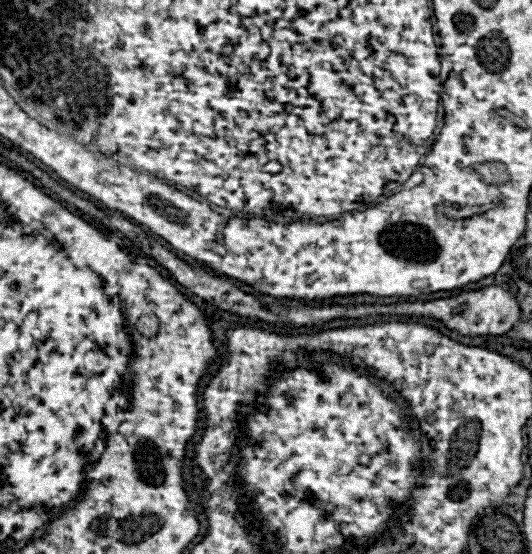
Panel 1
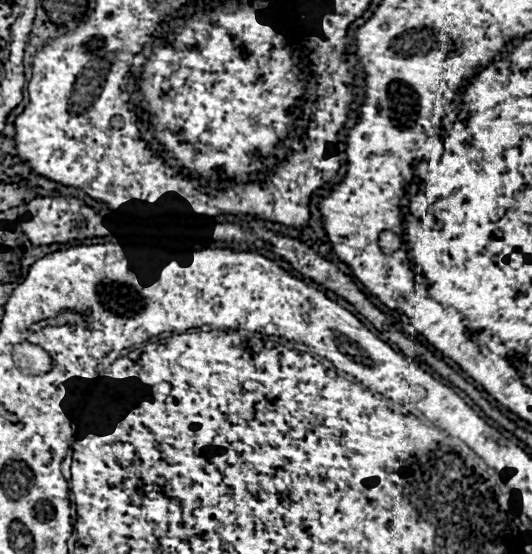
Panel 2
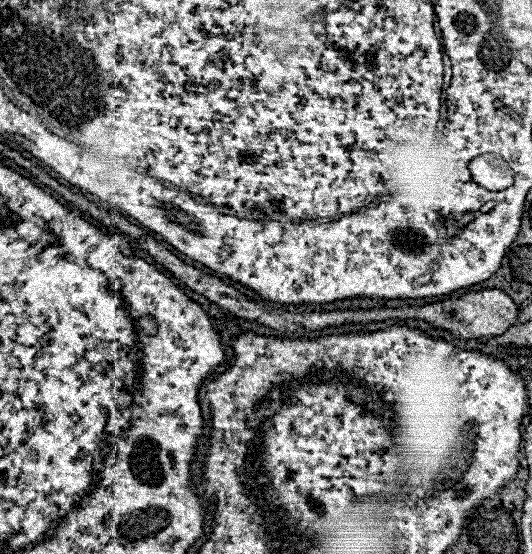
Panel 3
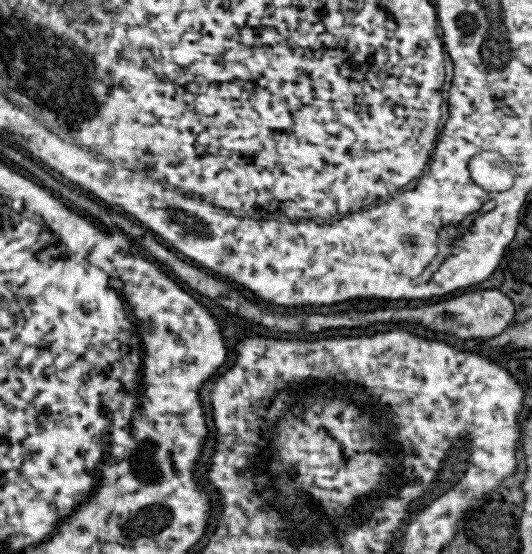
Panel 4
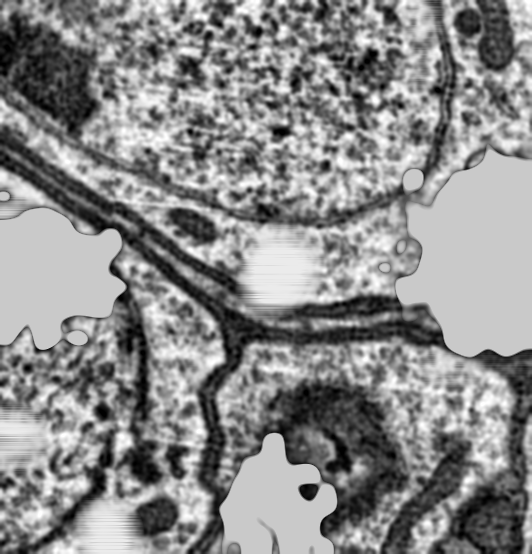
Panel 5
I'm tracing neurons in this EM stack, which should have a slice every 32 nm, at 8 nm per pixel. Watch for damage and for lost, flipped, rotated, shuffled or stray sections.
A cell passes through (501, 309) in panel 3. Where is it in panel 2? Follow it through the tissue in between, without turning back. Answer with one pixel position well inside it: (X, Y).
(48, 219)

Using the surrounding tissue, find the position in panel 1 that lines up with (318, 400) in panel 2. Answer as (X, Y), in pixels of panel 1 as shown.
(202, 160)

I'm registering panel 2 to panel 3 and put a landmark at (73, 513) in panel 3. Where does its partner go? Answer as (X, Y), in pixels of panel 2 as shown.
(481, 61)

